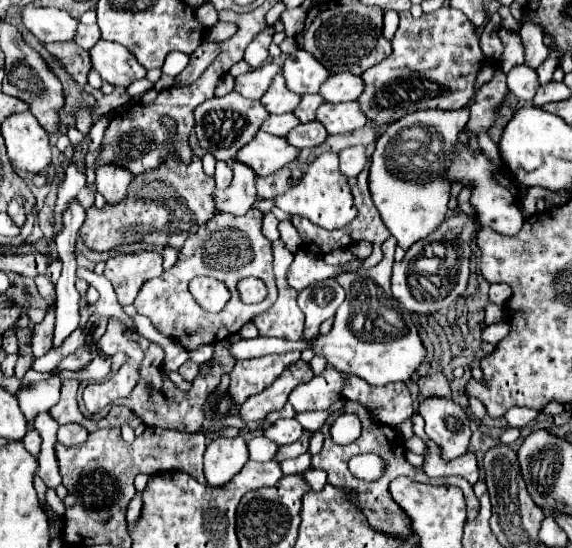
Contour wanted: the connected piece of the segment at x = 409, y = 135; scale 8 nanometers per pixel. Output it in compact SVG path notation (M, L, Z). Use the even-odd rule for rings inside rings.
M468 109L460 111L416 111L410 115L404 115L402 119L388 125L388 129L378 137L376 149L372 153L372 165L368 175L370 193L374 199L374 205L388 227L390 235L396 237L398 245L402 249L410 249L412 243L428 237L446 217L448 201L450 201L450 189L452 183L446 183L446 171L452 163L452 151L458 145L458 133L464 131L468 121Z

